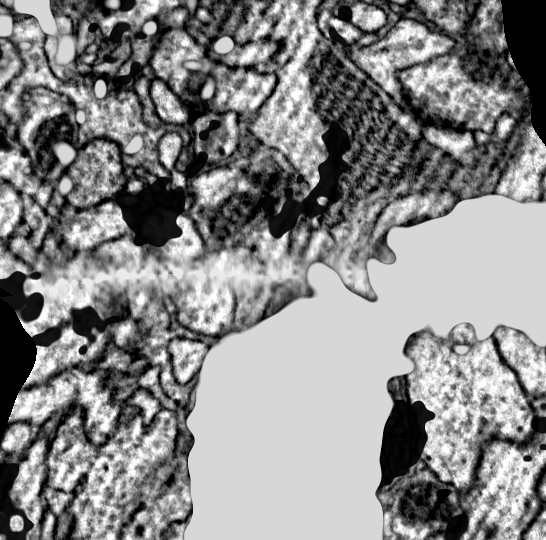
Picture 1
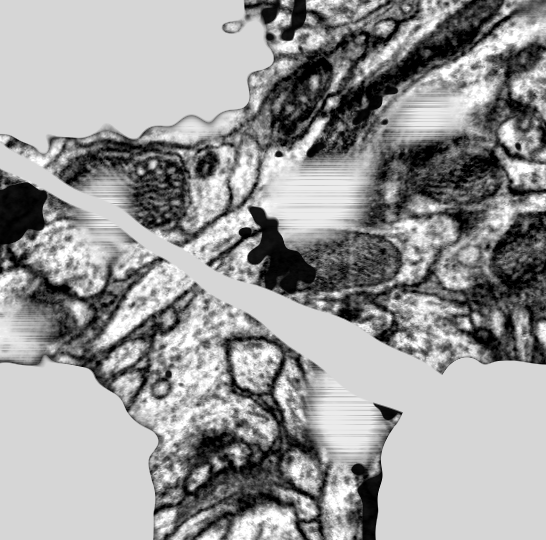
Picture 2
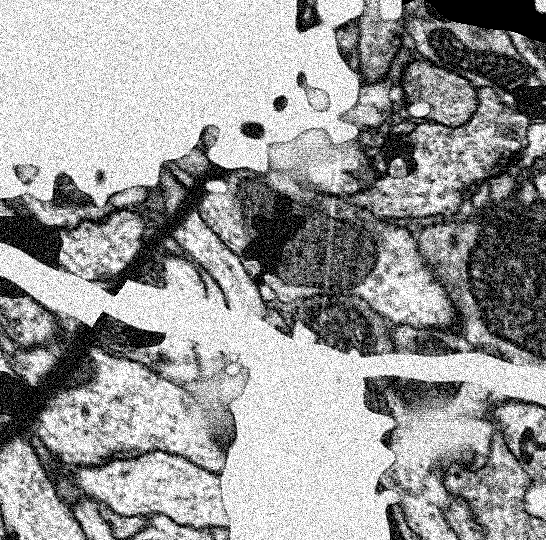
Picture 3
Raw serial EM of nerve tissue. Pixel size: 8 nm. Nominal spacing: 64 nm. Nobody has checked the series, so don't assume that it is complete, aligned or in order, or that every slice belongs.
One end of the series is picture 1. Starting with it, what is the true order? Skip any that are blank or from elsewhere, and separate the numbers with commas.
1, 2, 3

